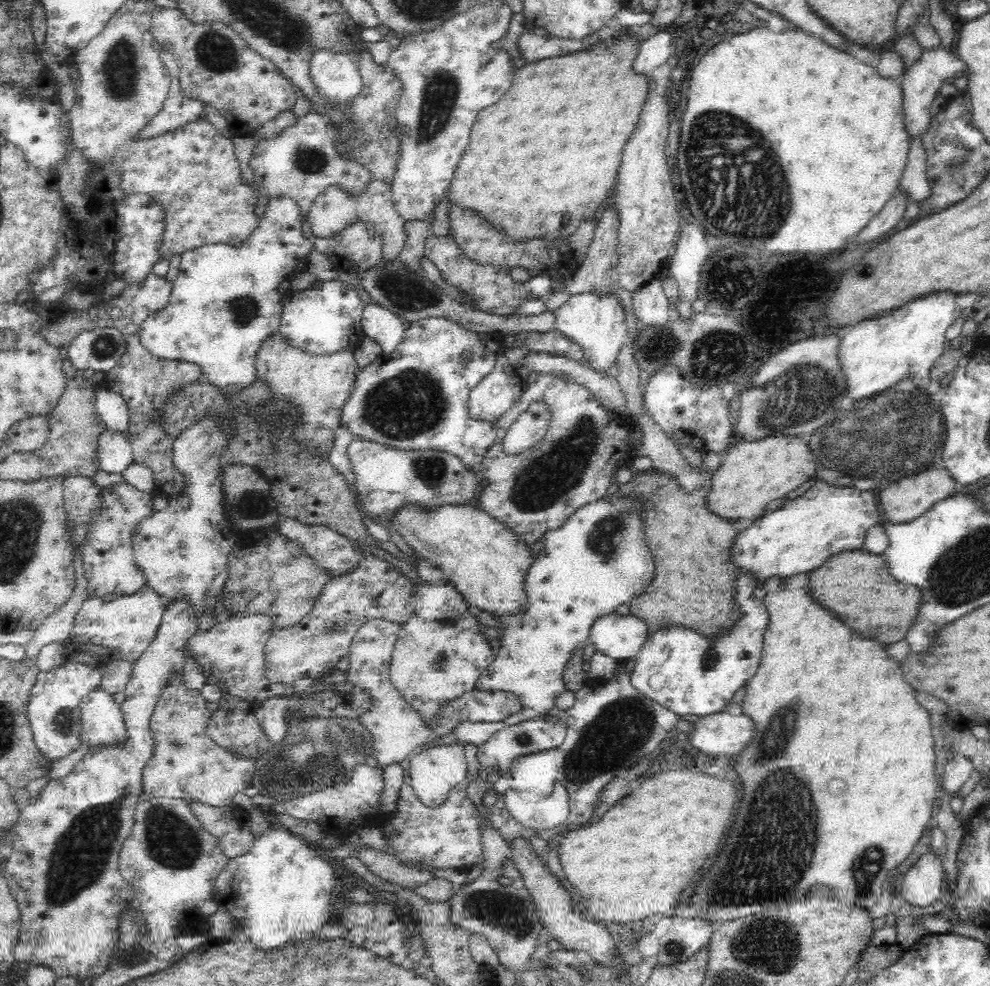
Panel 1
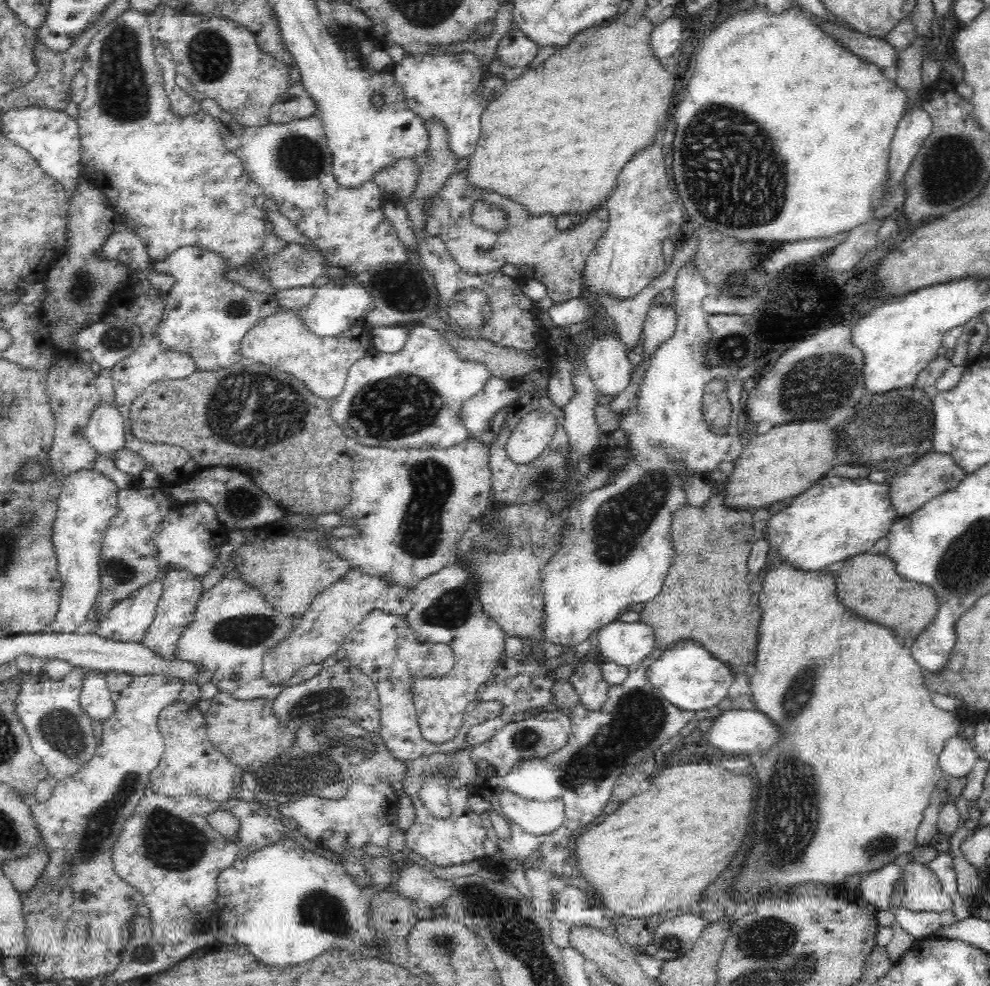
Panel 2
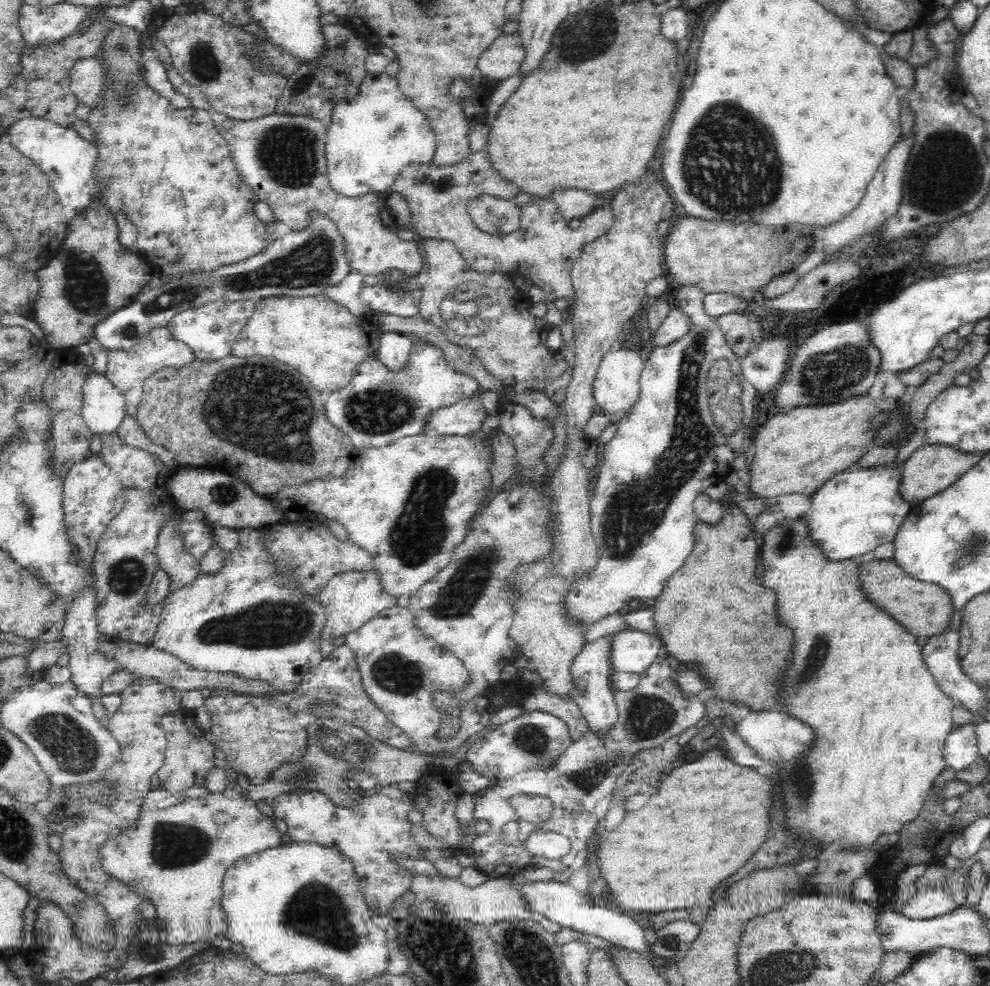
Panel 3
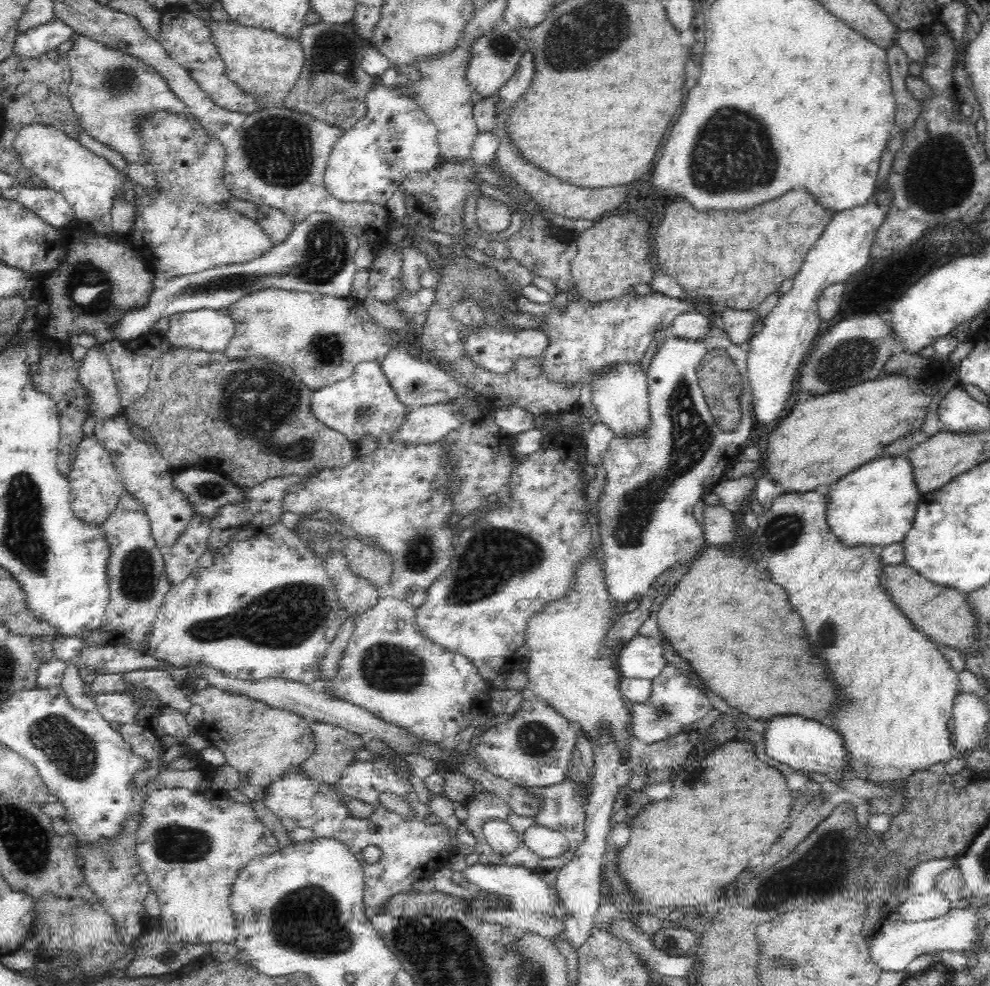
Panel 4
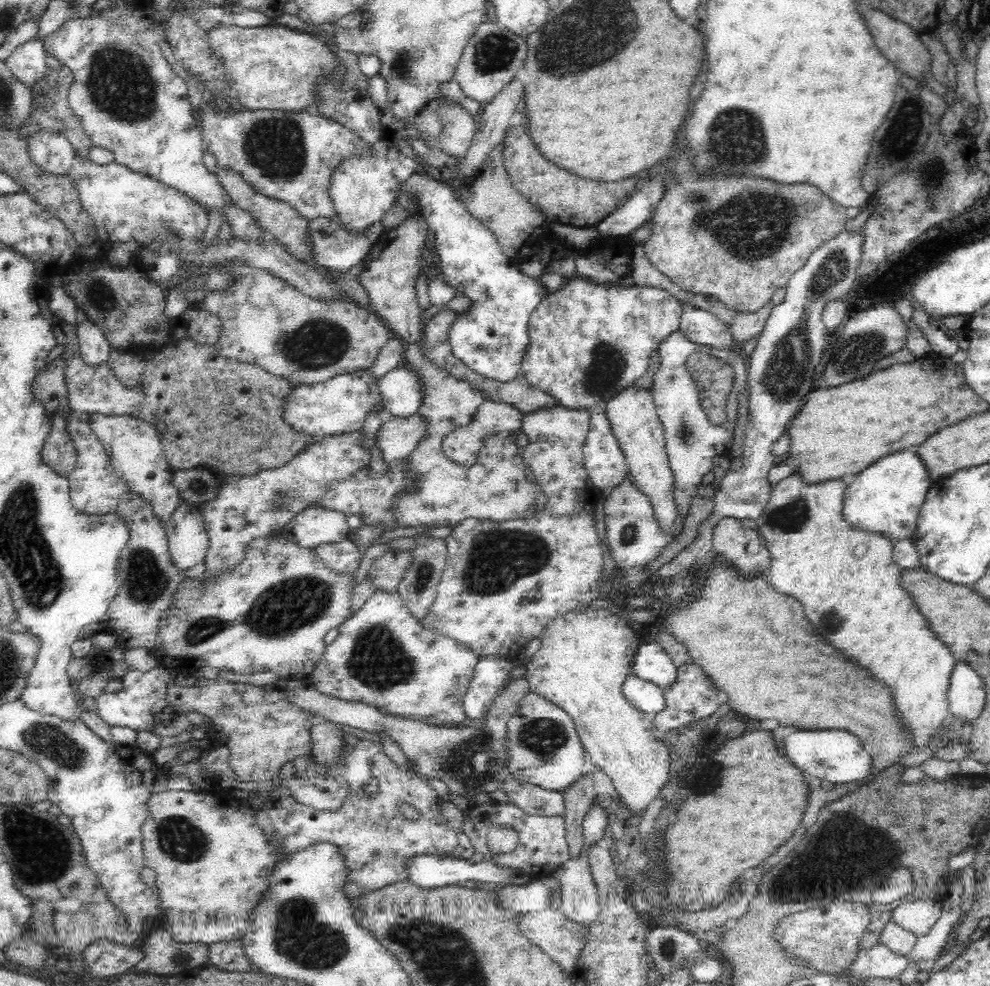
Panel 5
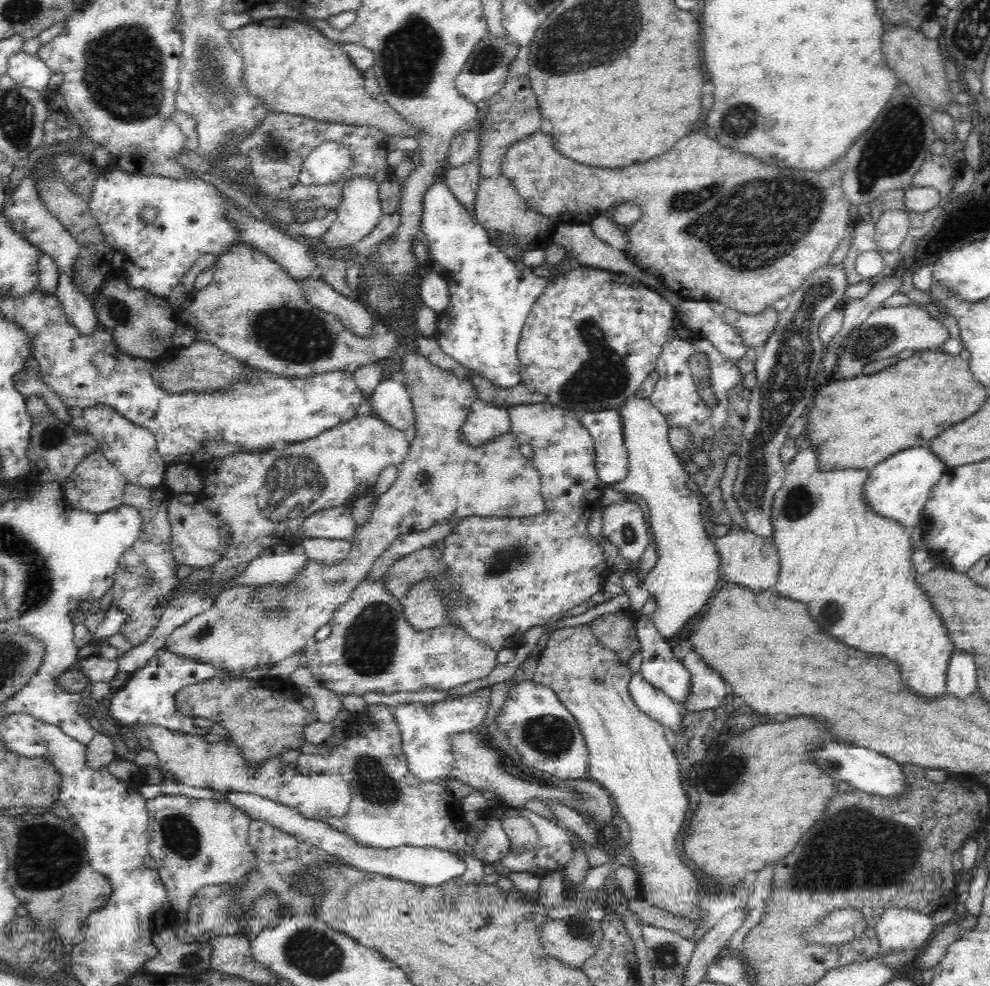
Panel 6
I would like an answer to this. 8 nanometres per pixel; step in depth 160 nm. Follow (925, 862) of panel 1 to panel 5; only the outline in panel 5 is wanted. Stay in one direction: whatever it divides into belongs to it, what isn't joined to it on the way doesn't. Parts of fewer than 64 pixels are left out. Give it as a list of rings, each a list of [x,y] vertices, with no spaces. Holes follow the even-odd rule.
[[[932,896],[927,899],[906,901],[899,904],[892,914],[894,924],[912,932],[919,937],[926,935],[941,915],[942,896]]]

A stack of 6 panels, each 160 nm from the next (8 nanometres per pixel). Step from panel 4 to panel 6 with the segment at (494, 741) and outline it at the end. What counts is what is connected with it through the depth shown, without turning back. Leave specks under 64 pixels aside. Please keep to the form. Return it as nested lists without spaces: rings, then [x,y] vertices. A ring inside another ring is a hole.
[[[526,680],[519,686],[512,685],[500,708],[500,714],[496,716],[496,724],[508,733],[510,742],[518,750],[522,763],[526,766],[531,766],[537,772],[545,772],[558,780],[578,780],[587,777],[589,759],[583,734],[572,714],[547,687],[536,685],[533,680]]]

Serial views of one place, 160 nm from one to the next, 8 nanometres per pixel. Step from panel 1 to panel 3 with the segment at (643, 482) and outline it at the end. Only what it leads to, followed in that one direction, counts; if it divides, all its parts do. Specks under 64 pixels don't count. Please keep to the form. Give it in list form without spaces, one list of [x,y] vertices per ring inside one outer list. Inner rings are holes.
[[[728,492],[730,500],[720,503],[721,519],[717,523],[708,523],[697,519],[693,524],[694,544],[682,568],[678,568],[664,594],[657,597],[652,607],[653,623],[661,638],[662,650],[679,662],[699,664],[700,671],[706,673],[714,688],[714,695],[748,706],[754,712],[770,711],[766,704],[774,704],[776,711],[780,706],[774,702],[774,676],[784,666],[784,658],[790,648],[790,632],[776,624],[774,600],[776,595],[759,583],[756,577],[756,560],[760,555],[760,542],[752,529],[751,520],[736,506],[735,492]]]

